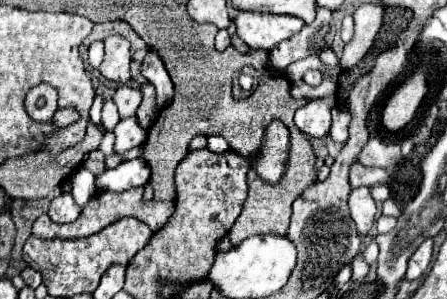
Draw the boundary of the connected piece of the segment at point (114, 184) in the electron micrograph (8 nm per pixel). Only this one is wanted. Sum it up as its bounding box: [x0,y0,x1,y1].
[96,158,150,192]

